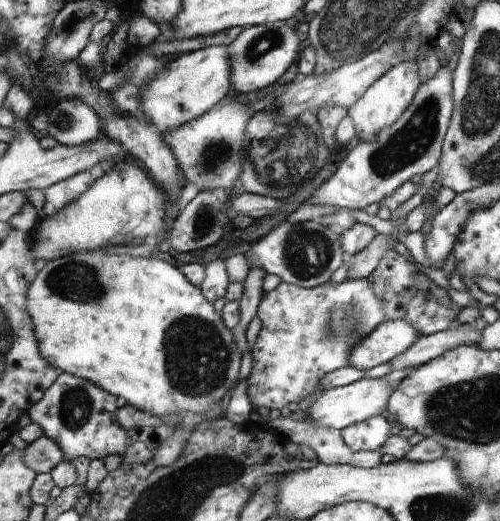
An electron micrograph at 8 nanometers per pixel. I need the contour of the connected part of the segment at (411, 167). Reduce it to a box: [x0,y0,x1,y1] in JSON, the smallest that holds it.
[311,66,452,210]

